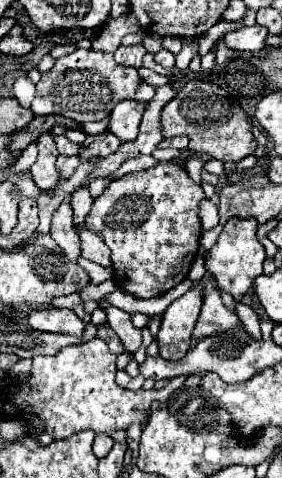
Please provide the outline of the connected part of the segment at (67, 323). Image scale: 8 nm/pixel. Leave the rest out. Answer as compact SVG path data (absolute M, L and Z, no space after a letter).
M39 310L29 314L29 326L39 332L55 332L55 334L69 334L81 338L85 324L73 310Z

